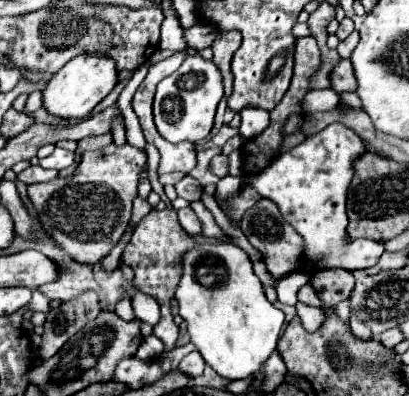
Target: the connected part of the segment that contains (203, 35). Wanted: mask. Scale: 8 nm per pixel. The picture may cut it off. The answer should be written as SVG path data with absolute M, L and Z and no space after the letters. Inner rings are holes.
M204 19L204 23L198 21L196 25L192 25L192 27L188 27L188 29L182 29L182 31L186 43L188 43L190 47L196 47L198 51L202 51L204 47L210 47L212 41L216 39L216 33L218 33L216 25L212 25L212 23L206 21L206 19Z

